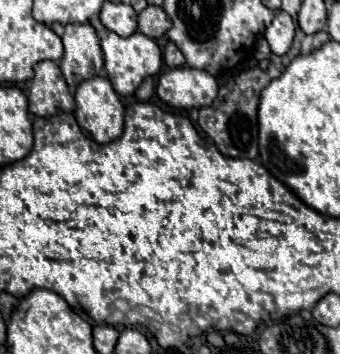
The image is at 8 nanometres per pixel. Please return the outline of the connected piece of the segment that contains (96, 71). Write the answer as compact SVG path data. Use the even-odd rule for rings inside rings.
M66 24L62 42L64 56L60 60L60 70L70 88L102 74L104 56L96 30L90 24Z

